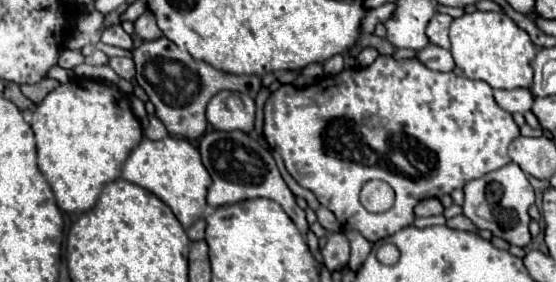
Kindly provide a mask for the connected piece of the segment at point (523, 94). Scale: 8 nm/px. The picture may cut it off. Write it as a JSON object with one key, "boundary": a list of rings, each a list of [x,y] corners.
{"boundary":[[[517,88],[517,90],[495,90],[493,98],[509,114],[515,114],[515,112],[525,114],[531,108],[531,104],[533,104],[533,96],[525,88]]]}

